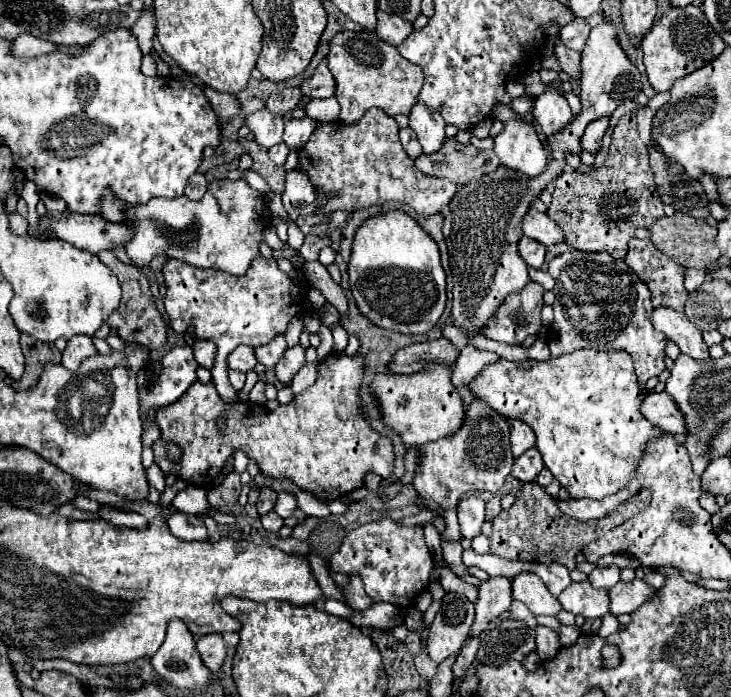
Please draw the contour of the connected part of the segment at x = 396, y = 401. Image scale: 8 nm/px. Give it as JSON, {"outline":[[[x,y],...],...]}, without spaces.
{"outline":[[[431,365],[415,375],[377,375],[371,389],[377,395],[383,421],[401,437],[405,447],[423,445],[457,433],[465,421],[465,407],[451,383],[449,365]]]}

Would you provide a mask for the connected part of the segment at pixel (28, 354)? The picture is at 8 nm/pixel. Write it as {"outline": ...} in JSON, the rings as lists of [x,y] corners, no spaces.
{"outline":[[[21,335],[21,347],[25,353],[25,375],[19,381],[11,381],[11,385],[19,391],[31,389],[39,383],[41,371],[47,363],[59,365],[61,363],[61,353],[57,351],[57,347],[53,343],[43,343],[37,339],[31,339],[29,335]]]}

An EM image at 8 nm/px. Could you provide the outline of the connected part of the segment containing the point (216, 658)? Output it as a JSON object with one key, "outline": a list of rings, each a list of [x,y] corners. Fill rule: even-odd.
{"outline":[[[213,633],[213,635],[203,635],[197,639],[195,643],[205,667],[209,667],[211,671],[219,671],[223,661],[225,661],[225,643],[223,643],[223,637]]]}

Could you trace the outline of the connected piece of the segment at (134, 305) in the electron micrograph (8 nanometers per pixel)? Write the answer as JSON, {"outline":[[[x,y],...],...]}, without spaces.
{"outline":[[[117,259],[113,263],[107,263],[107,265],[117,275],[119,283],[121,283],[121,289],[123,289],[121,305],[111,315],[111,319],[107,319],[107,325],[111,325],[111,327],[115,325],[119,329],[121,339],[135,339],[137,343],[143,343],[151,351],[165,347],[165,343],[167,343],[167,323],[163,321],[163,315],[159,313],[159,309],[155,305],[155,297],[149,289],[149,281],[147,281],[145,273],[141,269],[137,269],[135,265],[125,265]]]}

